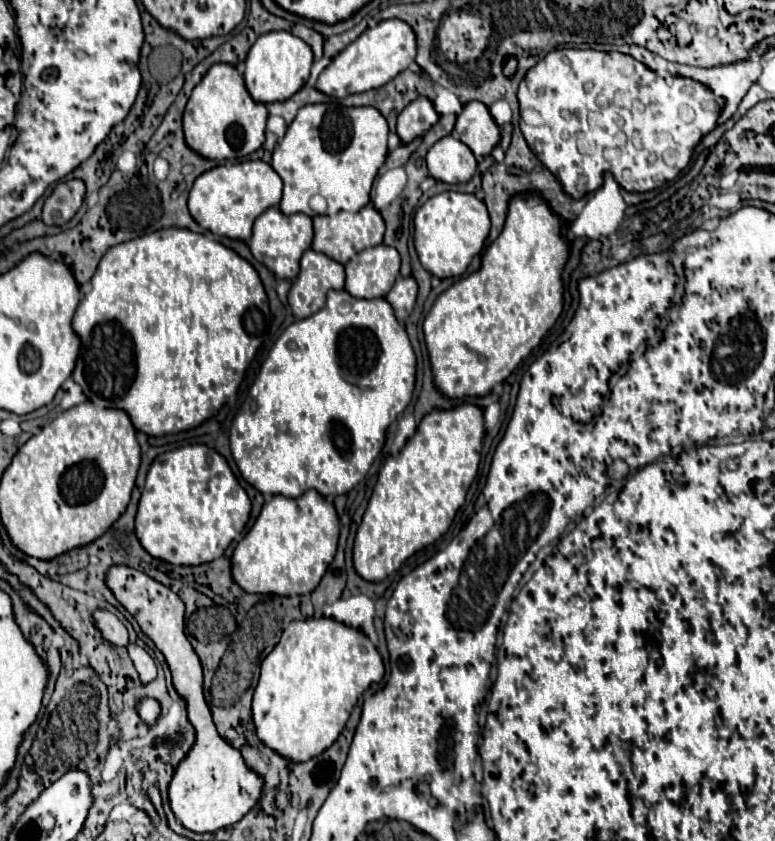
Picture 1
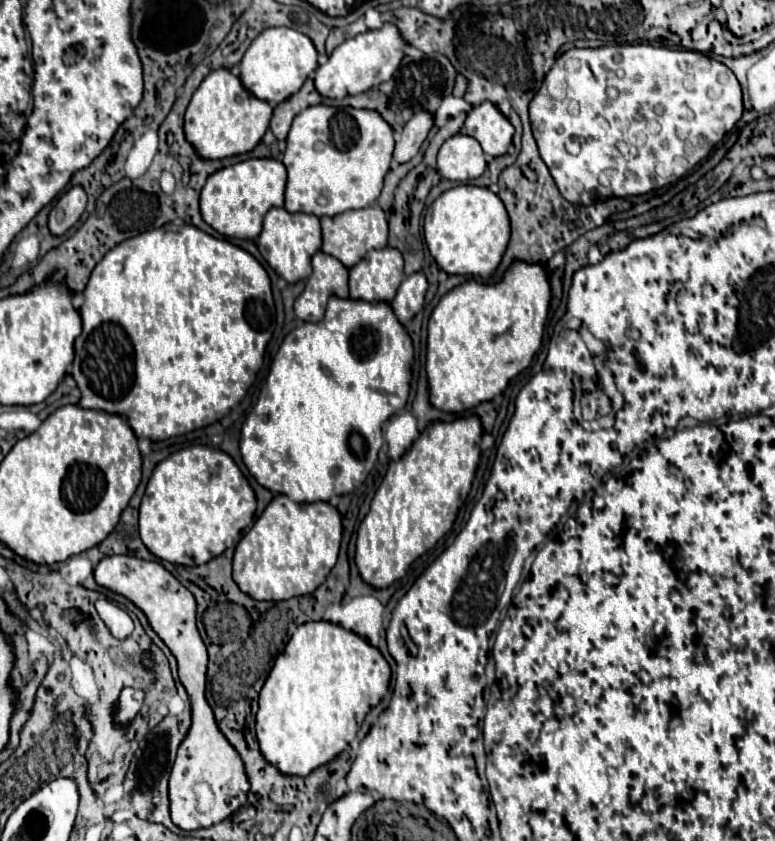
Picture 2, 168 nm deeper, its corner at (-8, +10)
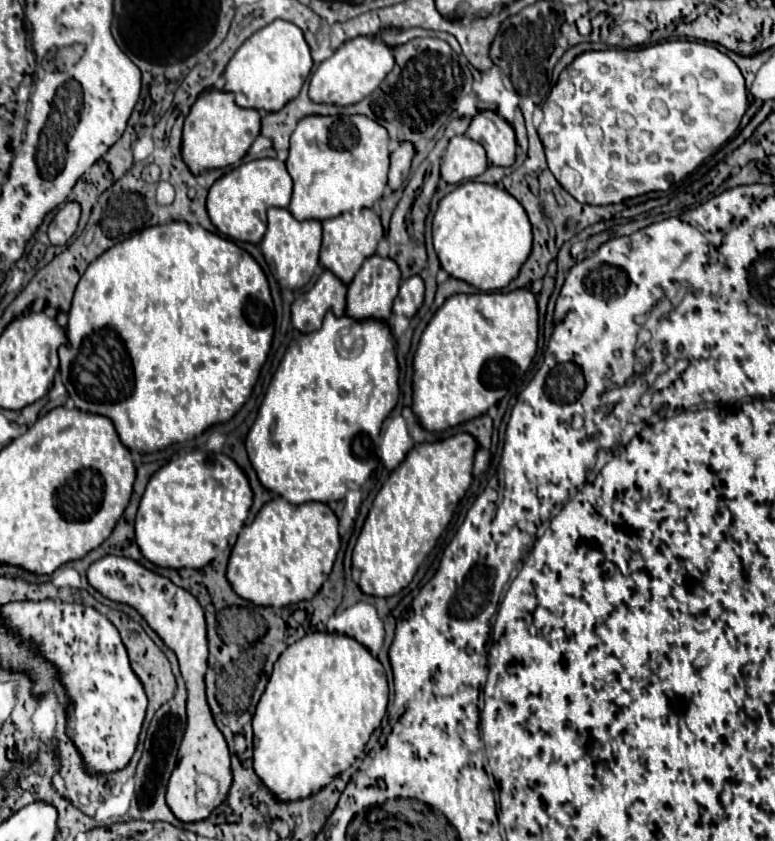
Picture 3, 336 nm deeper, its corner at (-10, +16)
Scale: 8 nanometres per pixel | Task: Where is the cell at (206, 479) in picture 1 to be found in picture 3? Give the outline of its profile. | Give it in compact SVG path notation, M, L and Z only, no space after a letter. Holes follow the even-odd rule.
M192 450L150 478L136 516L136 544L142 556L160 568L200 570L234 542L250 506L248 478L232 458L222 452Z

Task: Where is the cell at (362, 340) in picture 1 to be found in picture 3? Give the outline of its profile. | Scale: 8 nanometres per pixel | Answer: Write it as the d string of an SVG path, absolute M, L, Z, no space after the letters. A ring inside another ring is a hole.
M332 312L326 314L324 324L320 330L300 336L298 344L290 346L284 360L280 362L268 392L264 396L264 402L258 410L258 418L246 438L246 450L248 450L248 458L258 474L258 480L262 482L262 486L282 498L286 498L290 504L304 504L304 502L324 502L328 504L330 500L342 500L346 496L348 490L356 490L360 488L370 474L374 472L374 468L378 466L378 438L380 438L380 428L382 422L386 420L386 416L392 412L392 408L396 406L398 400L398 362L396 362L396 350L394 350L394 340L390 336L390 330L386 326L386 322L378 322L378 320L366 320L366 322L356 322L348 316L336 318Z

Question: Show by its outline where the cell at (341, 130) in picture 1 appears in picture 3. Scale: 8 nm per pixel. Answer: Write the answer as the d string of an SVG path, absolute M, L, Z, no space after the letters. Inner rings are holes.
M308 116L298 122L290 138L288 174L294 180L294 194L288 210L296 220L328 220L342 212L372 208L382 198L388 174L388 132L366 116Z

